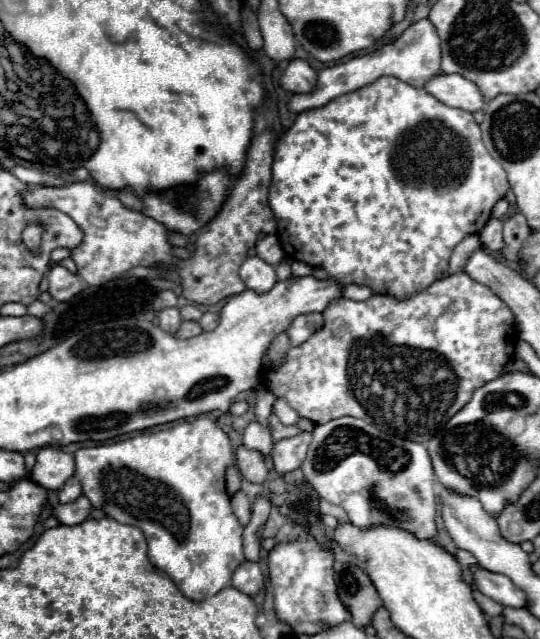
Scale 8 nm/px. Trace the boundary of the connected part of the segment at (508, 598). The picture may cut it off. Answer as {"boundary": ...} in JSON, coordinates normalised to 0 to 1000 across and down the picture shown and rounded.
{"boundary":[[[859,859],[844,862],[844,875],[848,875],[856,890],[874,897],[878,919],[889,928],[904,931],[907,937],[915,937],[915,941],[922,941],[937,950],[970,950],[970,931],[963,931],[963,922],[952,919],[952,912],[941,903],[919,900],[919,897],[896,890],[885,881],[885,875],[874,865],[859,862]]]}

